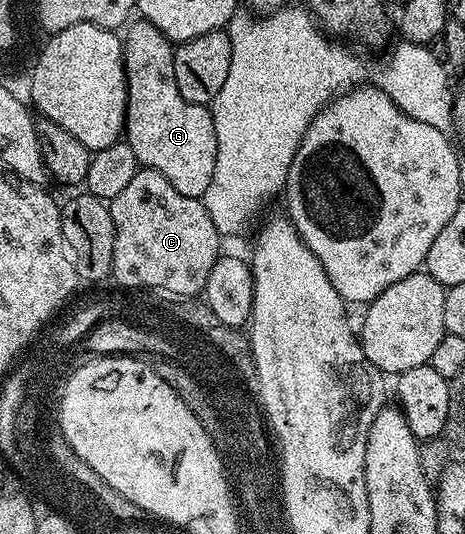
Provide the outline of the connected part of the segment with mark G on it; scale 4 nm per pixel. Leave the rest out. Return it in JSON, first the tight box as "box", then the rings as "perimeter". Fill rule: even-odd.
{"box":[123,18,215,198],"perimeter":[[[137,18],[128,25],[123,36],[125,49],[125,86],[129,97],[125,103],[124,139],[135,150],[138,165],[143,168],[154,168],[179,194],[198,198],[204,197],[207,186],[211,186],[211,174],[215,174],[215,122],[213,113],[204,104],[187,102],[175,86],[175,62],[173,61],[174,43],[163,35],[151,22]]]}

